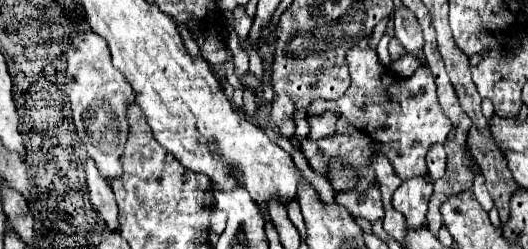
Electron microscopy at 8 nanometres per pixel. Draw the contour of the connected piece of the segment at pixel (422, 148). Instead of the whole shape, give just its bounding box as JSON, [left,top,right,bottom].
[301,37,451,223]

